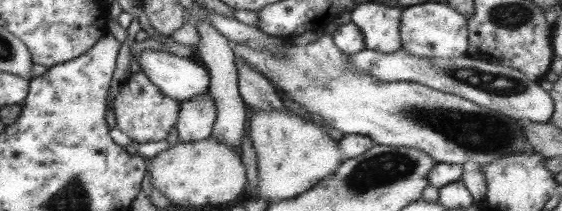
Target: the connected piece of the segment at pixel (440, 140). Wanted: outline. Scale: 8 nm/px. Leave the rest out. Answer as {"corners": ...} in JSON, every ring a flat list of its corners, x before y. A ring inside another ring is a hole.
{"corners":[[323,33,319,38,308,43,306,45,301,45,297,47,292,42,284,48,284,54,272,54,272,52,265,52,263,50,251,50,248,44,231,44,232,51,235,57,241,57,245,59,246,63,249,63,254,69,257,69,261,74,264,74,269,82,273,86,279,88,279,94,285,99,285,101,292,107,297,109,299,112,305,110,307,114,313,113,325,121,327,126,331,127,332,134,335,136,342,136,348,134,360,134,361,136,371,138,374,143,383,146,404,146,405,148,416,148,421,150,423,154,427,154,427,157,433,159,435,163,443,164,459,164,463,165,465,162,472,162,477,164,478,167,485,165,485,163,491,163,498,158,503,158,508,154,513,152,520,152,523,154,529,149,529,144,524,137,524,130,522,129,522,122,520,120,508,117,507,115,501,114,497,111,489,110,488,108,479,106,478,104,469,102,460,96,441,92,439,90,433,90,427,86,423,86,421,83,417,82,383,82,382,80,377,80,376,78,371,78,368,74,364,72,358,72,358,69,348,68,346,66,346,58,344,58,343,53,334,45,332,36]]}

